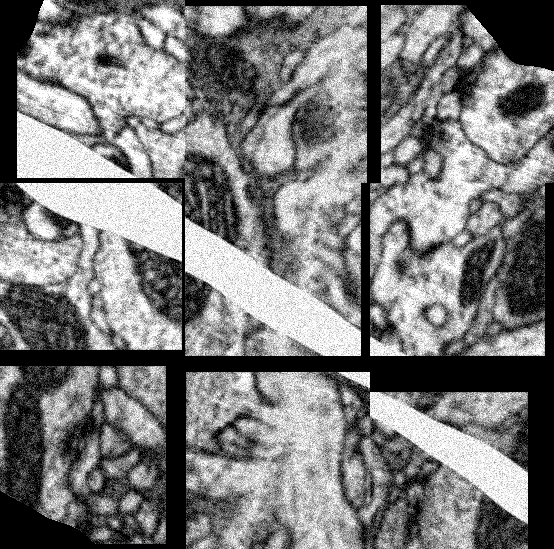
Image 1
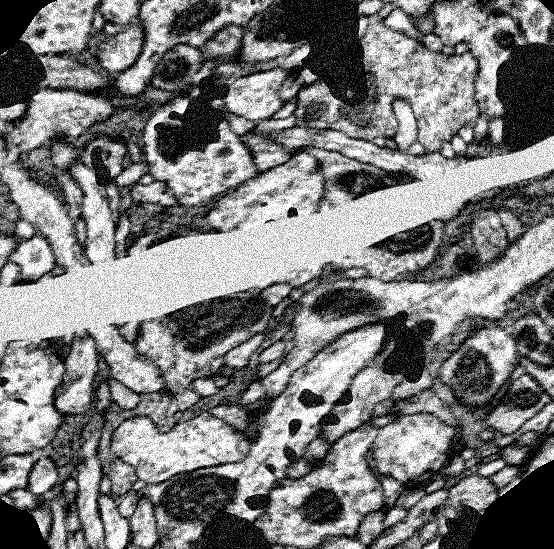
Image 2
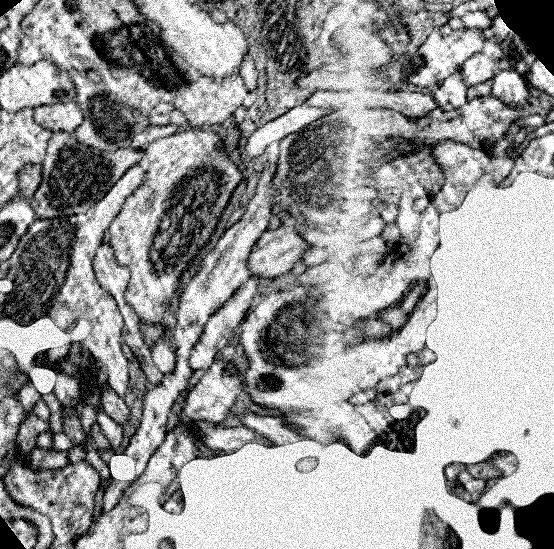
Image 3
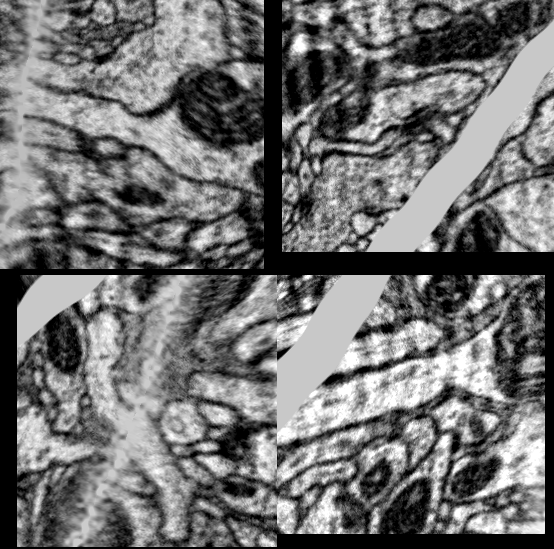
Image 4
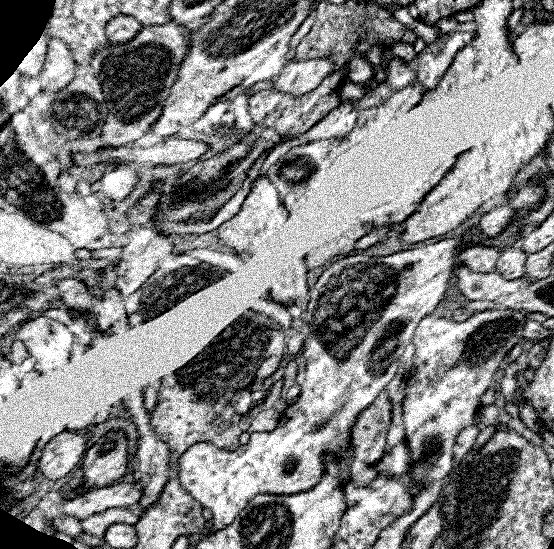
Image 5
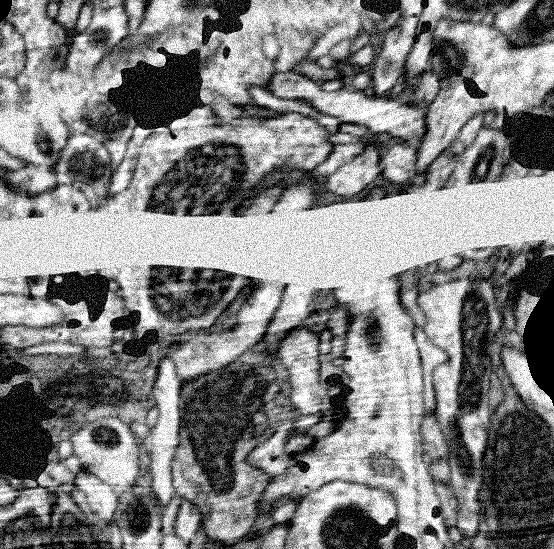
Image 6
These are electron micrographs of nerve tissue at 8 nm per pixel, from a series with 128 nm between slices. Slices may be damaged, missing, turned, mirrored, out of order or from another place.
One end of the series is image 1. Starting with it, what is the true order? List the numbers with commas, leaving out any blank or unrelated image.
1, 6, 3, 5, 4, 2

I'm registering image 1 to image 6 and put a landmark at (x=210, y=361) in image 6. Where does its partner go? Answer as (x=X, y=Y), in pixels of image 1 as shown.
(x=266, y=162)

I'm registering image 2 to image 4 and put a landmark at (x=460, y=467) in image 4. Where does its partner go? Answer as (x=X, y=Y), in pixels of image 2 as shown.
(x=508, y=385)

